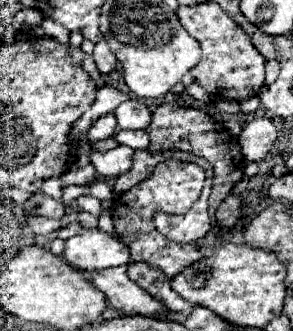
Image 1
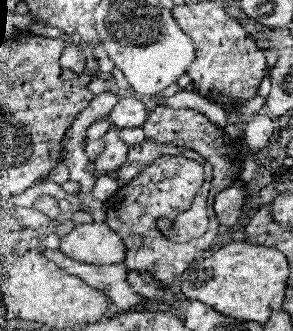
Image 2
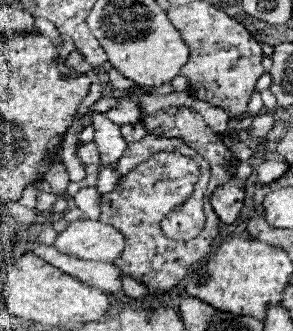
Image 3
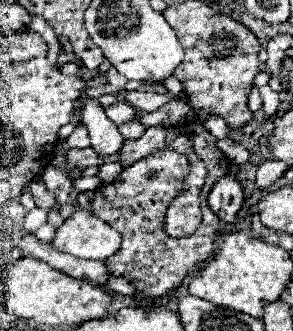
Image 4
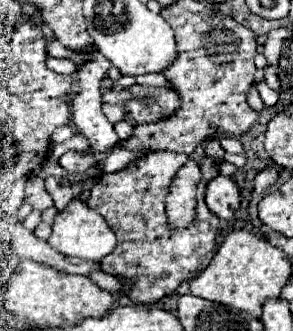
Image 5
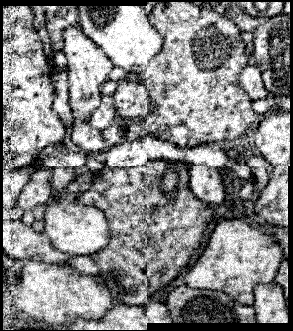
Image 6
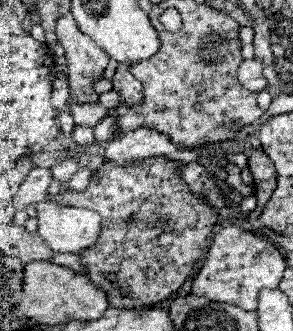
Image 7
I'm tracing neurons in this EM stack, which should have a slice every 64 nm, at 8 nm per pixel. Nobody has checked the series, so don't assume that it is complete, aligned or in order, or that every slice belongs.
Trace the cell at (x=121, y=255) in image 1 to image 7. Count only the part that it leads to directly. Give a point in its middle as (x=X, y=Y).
(x=69, y=230)

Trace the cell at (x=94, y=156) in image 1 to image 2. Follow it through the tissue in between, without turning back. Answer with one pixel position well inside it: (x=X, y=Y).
(x=115, y=150)

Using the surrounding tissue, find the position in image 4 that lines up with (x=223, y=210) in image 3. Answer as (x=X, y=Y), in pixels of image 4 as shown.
(x=223, y=210)

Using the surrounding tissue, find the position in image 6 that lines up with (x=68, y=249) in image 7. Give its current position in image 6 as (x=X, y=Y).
(x=70, y=247)

